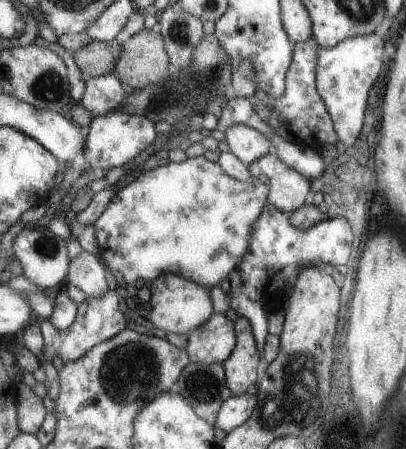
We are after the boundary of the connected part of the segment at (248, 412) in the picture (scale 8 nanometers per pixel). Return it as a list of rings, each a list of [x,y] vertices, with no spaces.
[[[253,393],[233,394],[218,411],[218,421],[215,422],[215,426],[229,433],[236,427],[242,426],[257,409],[257,405],[258,396]]]

